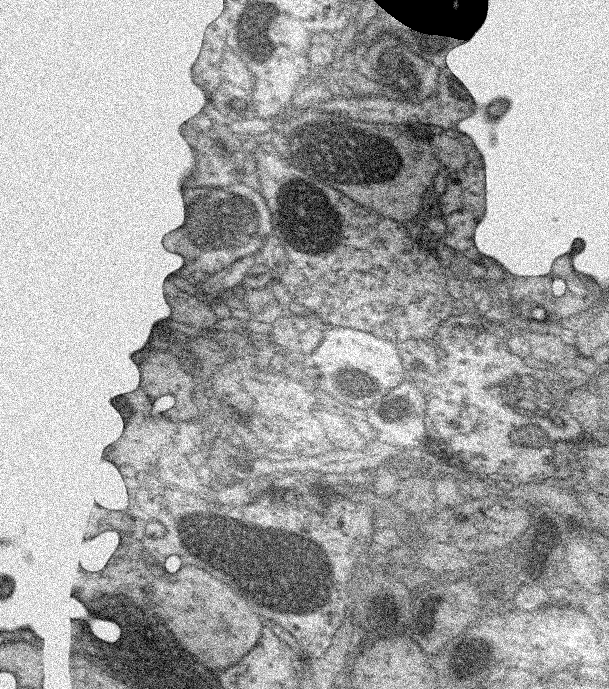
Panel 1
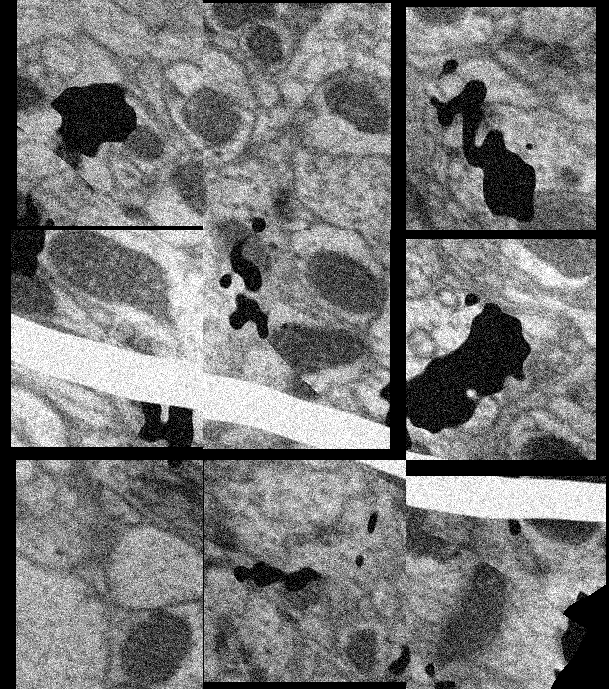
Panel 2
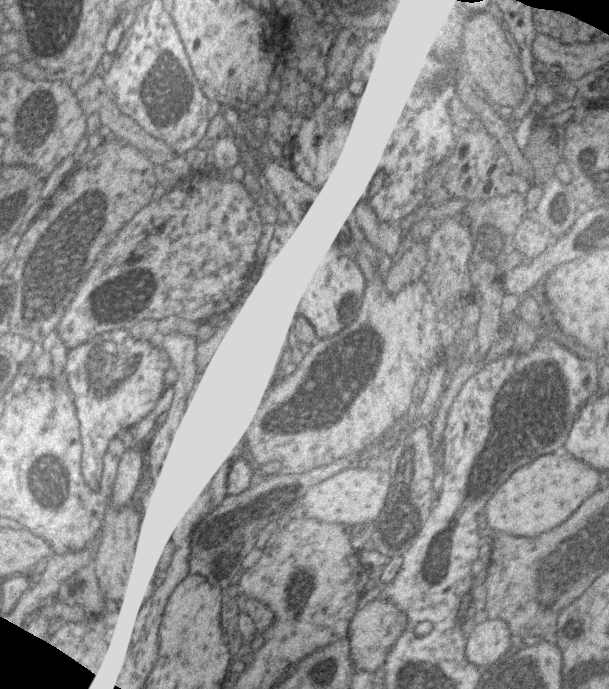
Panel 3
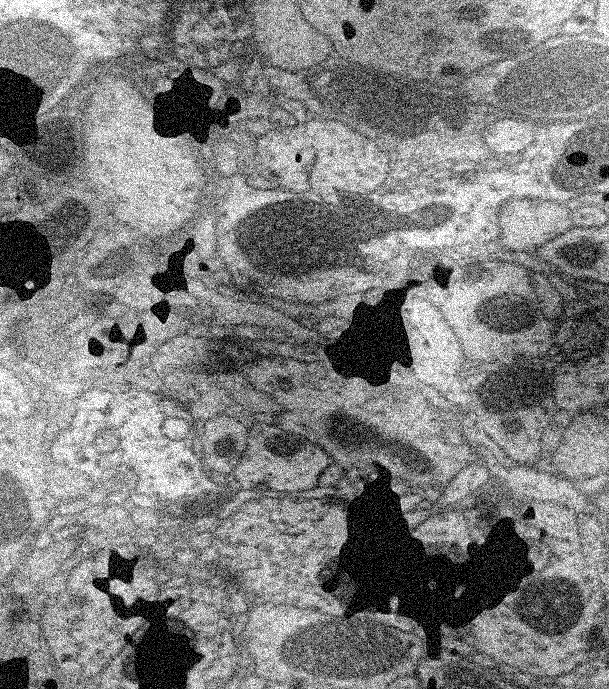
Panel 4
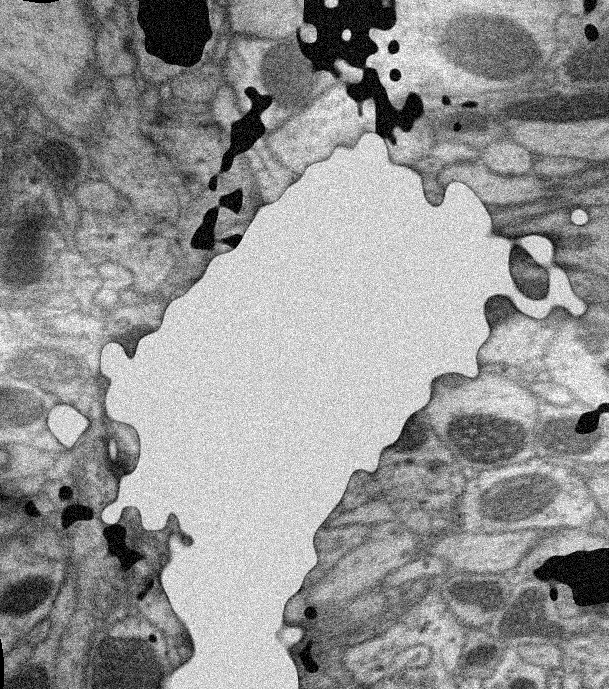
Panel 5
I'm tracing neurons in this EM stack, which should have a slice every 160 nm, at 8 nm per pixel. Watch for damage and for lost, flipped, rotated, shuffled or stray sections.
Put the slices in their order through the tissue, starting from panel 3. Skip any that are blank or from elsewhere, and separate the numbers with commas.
3, 4, 1, 2, 5

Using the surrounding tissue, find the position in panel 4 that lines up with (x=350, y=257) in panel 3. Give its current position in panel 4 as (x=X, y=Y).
(x=232, y=448)

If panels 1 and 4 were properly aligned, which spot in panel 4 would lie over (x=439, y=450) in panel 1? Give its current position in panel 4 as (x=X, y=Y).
(x=182, y=402)

